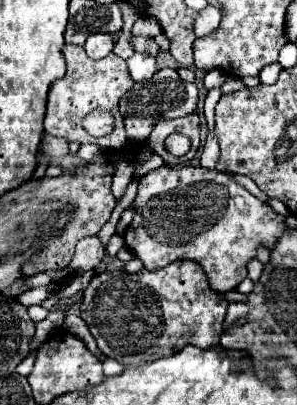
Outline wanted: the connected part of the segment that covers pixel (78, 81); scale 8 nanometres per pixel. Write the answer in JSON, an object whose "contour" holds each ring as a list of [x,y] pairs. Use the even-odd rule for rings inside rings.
{"contour":[[[65,45],[63,57],[67,61],[67,75],[59,81],[55,81],[49,89],[49,101],[47,101],[47,113],[45,113],[45,133],[63,137],[69,143],[95,143],[103,149],[121,149],[127,143],[123,117],[119,113],[119,99],[133,87],[133,81],[127,73],[127,63],[117,57],[115,53],[109,53],[103,59],[89,59],[85,55],[85,49],[79,45]],[[95,109],[111,111],[115,123],[113,131],[105,137],[91,137],[83,129],[83,119],[87,113]]]}

